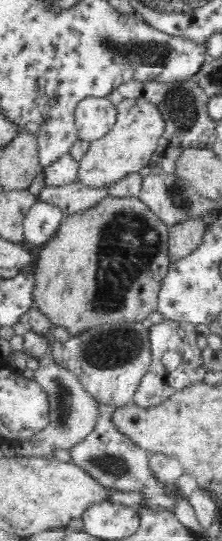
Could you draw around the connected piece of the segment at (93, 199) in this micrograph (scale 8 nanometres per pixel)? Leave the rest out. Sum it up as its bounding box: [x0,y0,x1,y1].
[39,181,109,216]

